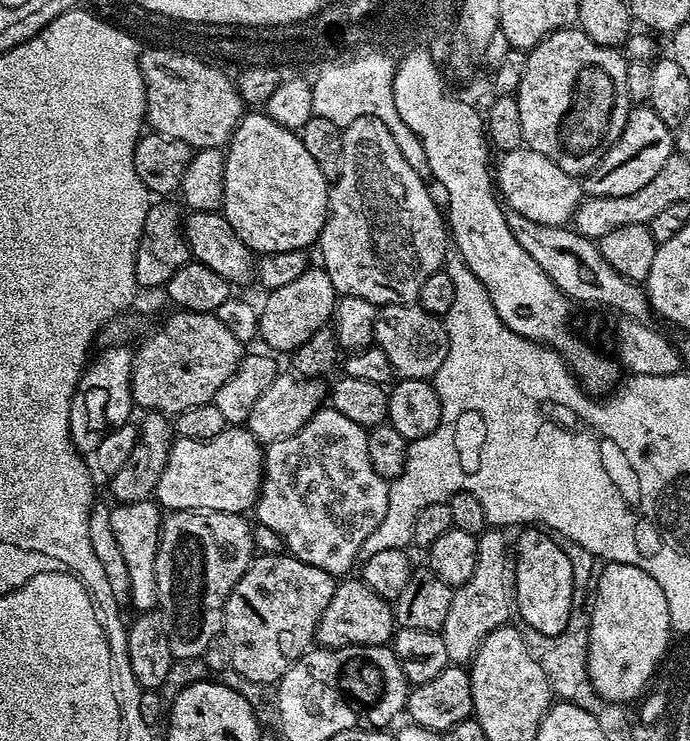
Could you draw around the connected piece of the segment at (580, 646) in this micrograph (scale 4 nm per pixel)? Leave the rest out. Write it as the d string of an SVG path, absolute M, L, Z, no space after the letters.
M573 607L572 617L568 620L566 630L557 636L543 636L537 632L529 631L526 639L534 649L534 655L540 661L542 670L548 675L548 681L553 693L563 703L573 704L582 710L596 714L602 707L600 695L594 690L594 686L588 683L588 643L590 642L590 630L588 629L589 613Z

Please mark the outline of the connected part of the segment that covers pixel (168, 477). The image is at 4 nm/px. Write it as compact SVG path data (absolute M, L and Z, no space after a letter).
M229 426L218 434L218 438L209 440L177 439L169 450L162 478L157 484L154 496L161 509L172 512L239 512L241 514L255 509L256 499L262 494L262 485L266 471L266 452L260 441L254 438L244 426Z

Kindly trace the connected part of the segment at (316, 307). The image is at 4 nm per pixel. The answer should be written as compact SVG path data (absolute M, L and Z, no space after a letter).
M309 266L299 278L294 278L294 282L278 286L278 290L268 292L265 297L264 308L262 304L259 309L259 339L264 340L263 347L273 353L291 354L314 334L314 330L325 327L333 319L338 293L323 266Z

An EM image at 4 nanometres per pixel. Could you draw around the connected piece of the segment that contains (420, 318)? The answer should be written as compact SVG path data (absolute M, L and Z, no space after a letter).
M419 303L385 304L376 314L374 344L390 358L390 366L397 377L431 381L442 362L446 362L448 331L441 317L430 314Z

